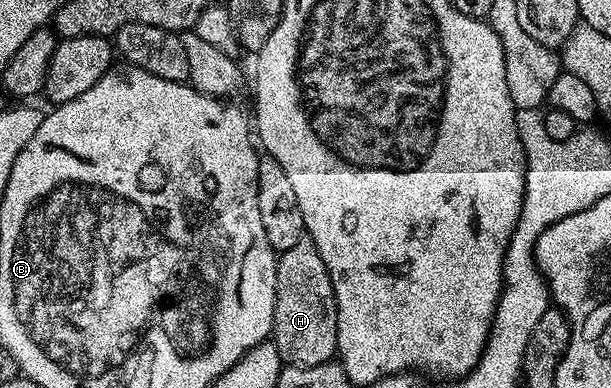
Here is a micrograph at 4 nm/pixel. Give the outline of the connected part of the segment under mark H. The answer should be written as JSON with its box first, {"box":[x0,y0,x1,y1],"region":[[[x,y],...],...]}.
{"box":[271,235,338,368],"region":[[[308,235],[303,236],[290,250],[279,253],[276,261],[276,301],[271,339],[283,363],[305,368],[329,363],[337,355],[338,310],[334,286],[326,266]]]}

